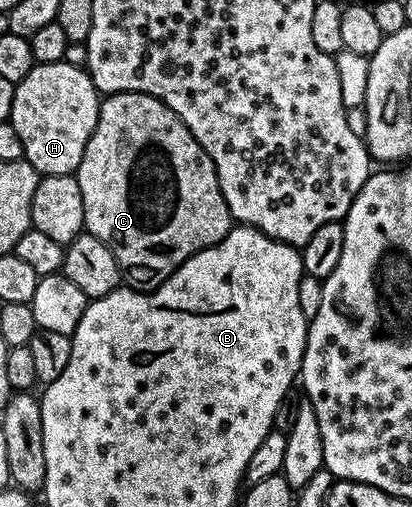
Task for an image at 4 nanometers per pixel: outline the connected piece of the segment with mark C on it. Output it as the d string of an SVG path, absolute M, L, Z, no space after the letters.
M111 93L100 102L95 131L83 151L83 159L79 163L75 176L79 183L79 191L83 191L85 229L91 235L103 239L103 243L107 243L107 247L111 247L121 268L124 284L128 288L138 291L152 291L159 288L184 261L191 259L191 255L219 243L229 234L231 218L227 203L223 199L223 191L219 187L215 163L209 158L207 151L203 151L203 147L195 139L195 135L191 135L191 131L185 126L183 119L179 119L179 115L175 115L175 111L171 111L159 99L146 93Z

